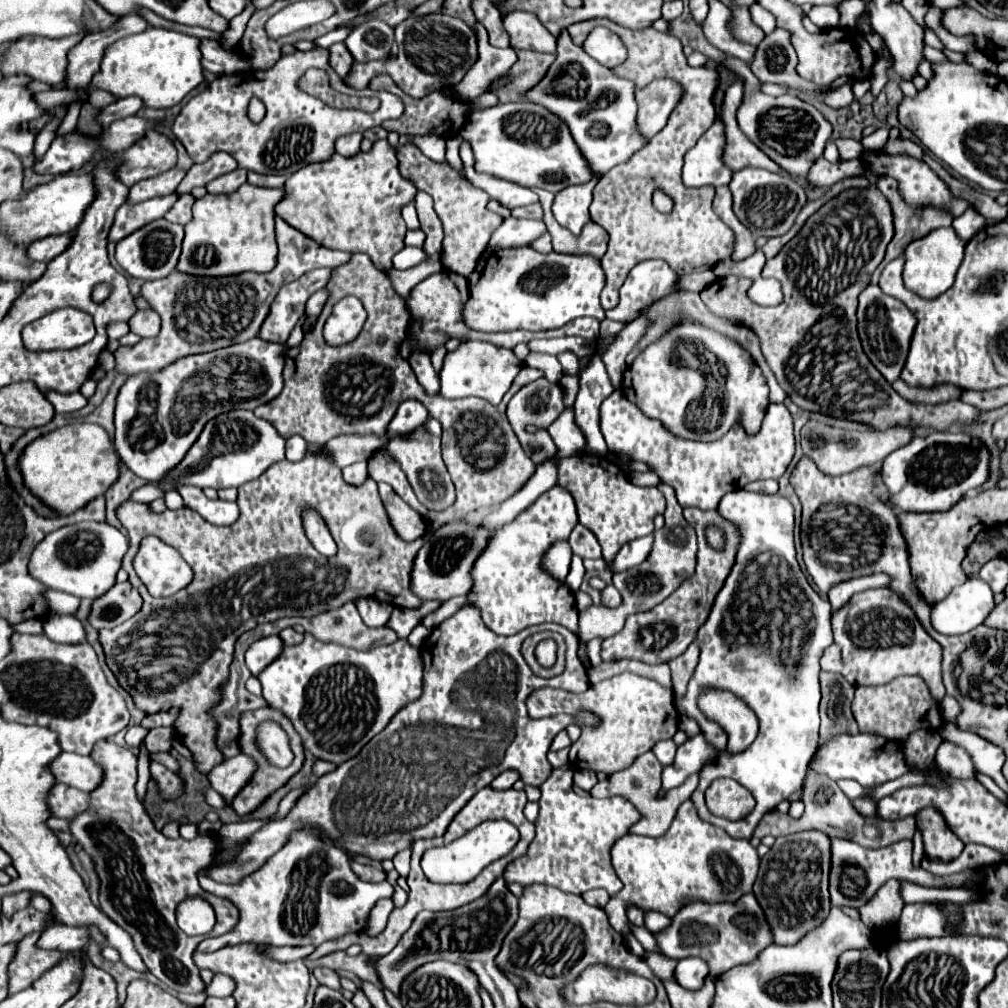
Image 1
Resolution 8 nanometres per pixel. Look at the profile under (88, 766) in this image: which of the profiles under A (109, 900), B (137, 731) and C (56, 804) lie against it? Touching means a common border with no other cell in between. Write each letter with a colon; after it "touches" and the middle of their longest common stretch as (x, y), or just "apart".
A: touches (101, 773)
B: apart
C: touches (72, 786)

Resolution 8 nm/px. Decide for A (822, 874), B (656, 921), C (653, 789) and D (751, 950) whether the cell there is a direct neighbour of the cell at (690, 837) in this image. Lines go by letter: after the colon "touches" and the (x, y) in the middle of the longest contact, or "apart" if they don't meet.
A: touches (756, 875)
B: touches (658, 910)
C: touches (666, 831)
D: touches (721, 901)

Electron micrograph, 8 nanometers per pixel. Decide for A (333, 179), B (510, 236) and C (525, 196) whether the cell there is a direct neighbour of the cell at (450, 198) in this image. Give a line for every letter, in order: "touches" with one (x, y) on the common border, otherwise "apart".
A: touches (402, 173)
B: touches (494, 230)
C: touches (478, 186)

